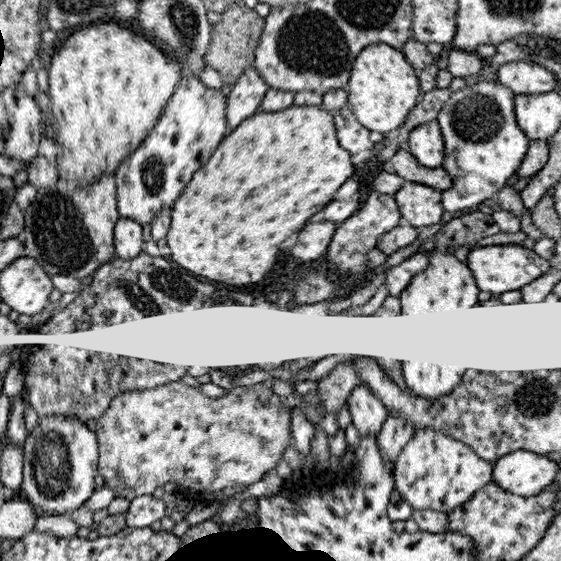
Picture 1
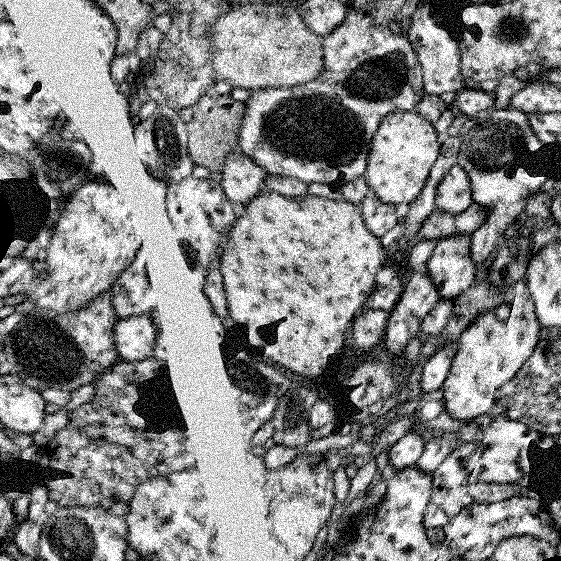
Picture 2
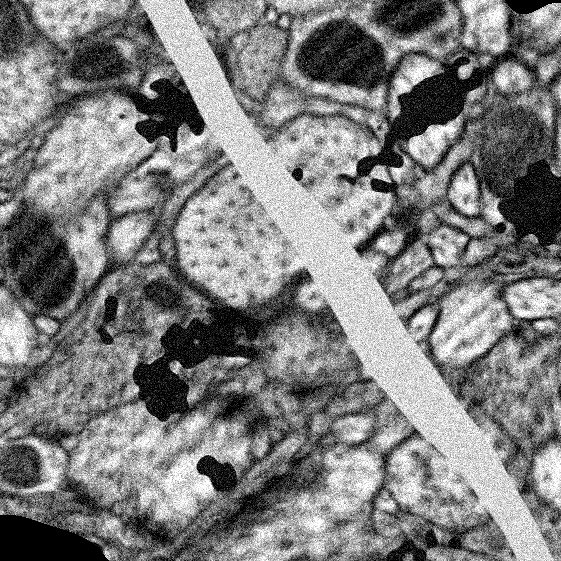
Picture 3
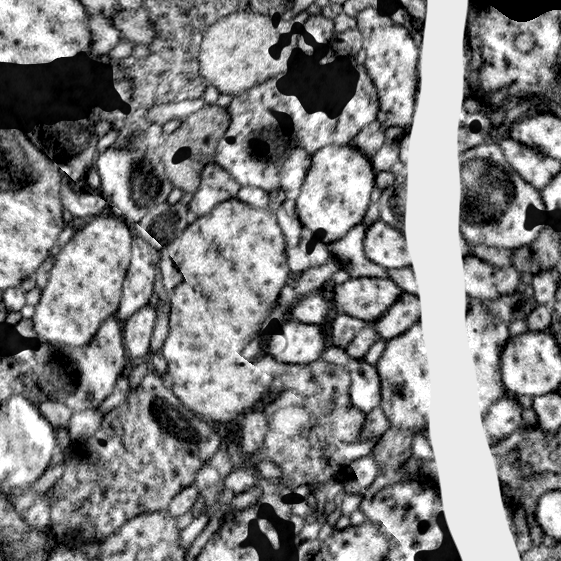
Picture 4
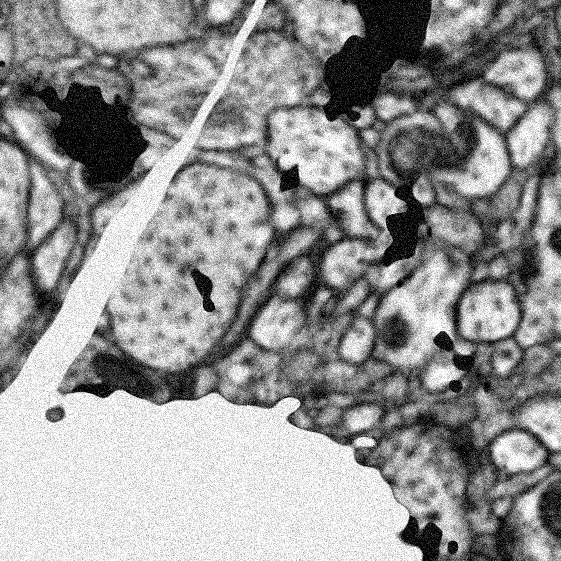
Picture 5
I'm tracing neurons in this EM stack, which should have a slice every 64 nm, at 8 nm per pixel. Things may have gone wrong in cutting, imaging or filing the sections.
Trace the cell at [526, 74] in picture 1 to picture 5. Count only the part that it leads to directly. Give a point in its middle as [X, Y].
[524, 73]

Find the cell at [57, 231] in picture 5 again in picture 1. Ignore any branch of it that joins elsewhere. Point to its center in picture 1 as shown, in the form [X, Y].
[130, 235]

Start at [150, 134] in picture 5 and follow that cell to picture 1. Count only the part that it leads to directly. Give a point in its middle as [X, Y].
[246, 97]

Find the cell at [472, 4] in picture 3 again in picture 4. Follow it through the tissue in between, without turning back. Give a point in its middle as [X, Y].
[392, 58]

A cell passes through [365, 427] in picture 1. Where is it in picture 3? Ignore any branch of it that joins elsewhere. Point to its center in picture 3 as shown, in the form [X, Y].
[353, 429]

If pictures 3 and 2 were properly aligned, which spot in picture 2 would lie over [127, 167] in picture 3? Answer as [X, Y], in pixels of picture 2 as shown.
[126, 261]

